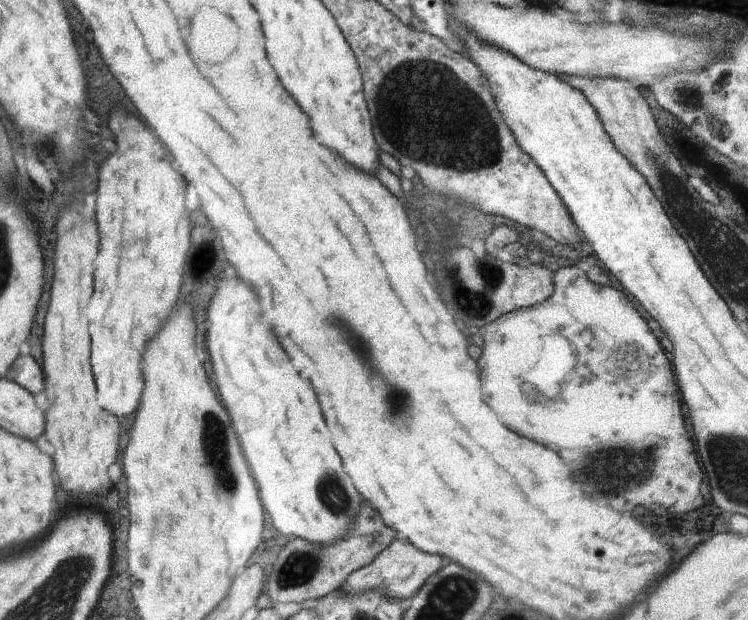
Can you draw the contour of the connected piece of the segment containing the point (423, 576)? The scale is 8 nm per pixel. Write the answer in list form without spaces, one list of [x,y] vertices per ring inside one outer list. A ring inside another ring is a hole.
[[[394,539],[392,544],[385,548],[380,554],[365,567],[359,568],[348,575],[344,586],[339,590],[340,593],[361,593],[368,589],[380,589],[387,595],[404,600],[428,580],[428,577],[438,572],[444,564],[444,560],[438,554],[424,552],[402,540]]]

